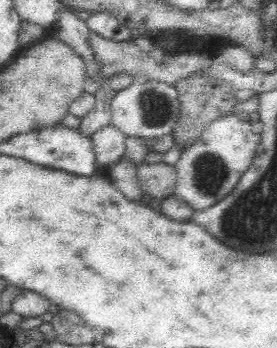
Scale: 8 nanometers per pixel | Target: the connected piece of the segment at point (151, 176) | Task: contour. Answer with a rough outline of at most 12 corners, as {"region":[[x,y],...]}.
{"region":[[142,163],[136,168],[144,194],[165,199],[175,193],[175,165]]}

